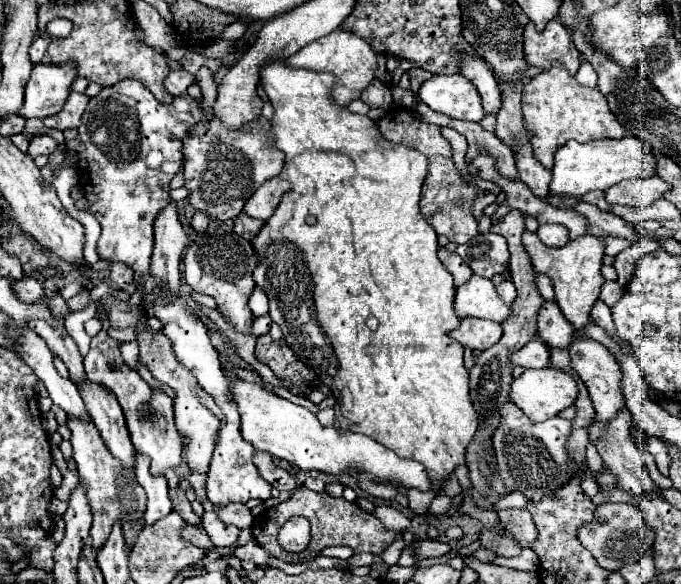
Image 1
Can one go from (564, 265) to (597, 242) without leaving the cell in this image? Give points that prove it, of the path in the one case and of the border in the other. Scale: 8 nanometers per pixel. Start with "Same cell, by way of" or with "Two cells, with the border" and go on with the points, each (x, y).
Same cell, by way of (565, 268)

